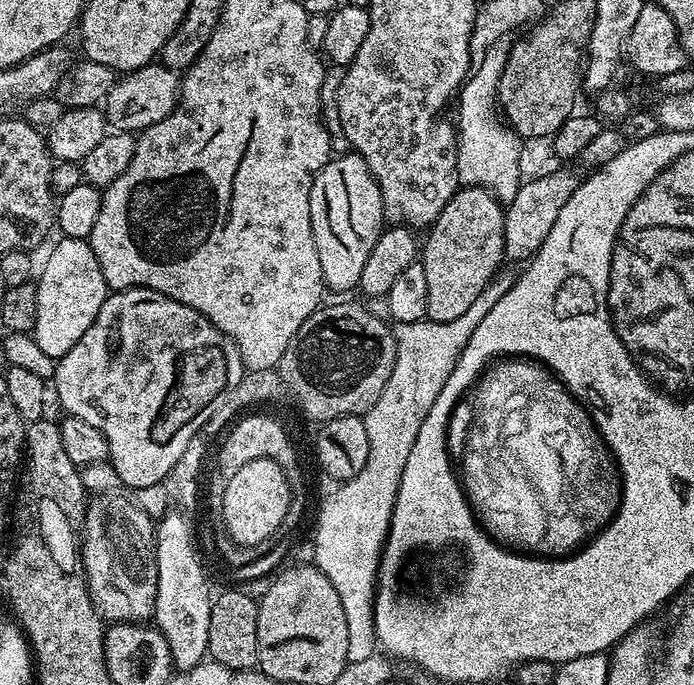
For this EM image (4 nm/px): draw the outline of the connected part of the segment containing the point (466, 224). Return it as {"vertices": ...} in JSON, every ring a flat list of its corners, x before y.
{"vertices":[[461,187,446,202,442,214,422,240,422,263,426,270,427,319,451,322,474,303,487,284,497,279,504,259,504,208,485,188]]}

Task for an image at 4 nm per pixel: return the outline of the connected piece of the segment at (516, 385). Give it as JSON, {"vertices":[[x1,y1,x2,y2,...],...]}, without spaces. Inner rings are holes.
{"vertices":[[500,358,489,363,474,385,472,396,472,425,468,428,468,437,464,440,464,476,462,472,462,487,468,497,468,507,476,517,481,528,501,545,536,558,564,558,570,550,604,531,613,516,620,510,622,481,620,470,616,467,611,448,604,443,604,438,592,423,587,408,564,387,555,372,532,358]]}

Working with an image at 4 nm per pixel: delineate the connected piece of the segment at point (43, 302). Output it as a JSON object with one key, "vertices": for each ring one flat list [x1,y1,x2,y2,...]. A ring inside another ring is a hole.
{"vertices":[[57,239,57,244,48,252,44,269,39,269,35,281,38,294,38,318,34,335,42,351,59,358,90,330,90,322,98,318,102,302,110,294,106,278,102,278,102,266,94,258,94,250,87,240]]}

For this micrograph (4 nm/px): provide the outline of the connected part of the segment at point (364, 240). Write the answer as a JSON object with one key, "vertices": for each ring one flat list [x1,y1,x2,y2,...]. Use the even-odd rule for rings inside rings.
{"vertices":[[345,151,345,156,339,154,333,155,328,161,328,165,314,178,314,182,310,186,310,226,314,230,314,246,318,246,318,262,322,262,322,278,324,279,325,289,336,292,348,292,351,288,355,289,359,285,362,278,362,266,366,266,366,258,370,258,370,250,374,250,374,242,378,242,380,233,386,227,384,218,384,203,382,202,382,194,378,190,378,182,370,174,370,170,366,166,366,162,362,157,357,156,355,152]]}

